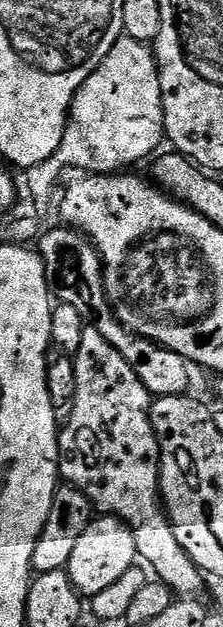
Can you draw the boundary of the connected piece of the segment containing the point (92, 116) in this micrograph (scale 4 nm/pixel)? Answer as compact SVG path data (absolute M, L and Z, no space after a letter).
M120 38L116 45L112 45L108 57L100 61L88 81L84 81L84 85L80 85L74 94L70 113L66 117L66 132L58 151L47 163L36 165L25 172L26 187L35 205L46 207L62 167L75 167L78 173L96 175L122 173L133 168L130 166L141 159L149 160L159 150L157 147L164 143L165 134L155 52L145 43Z

